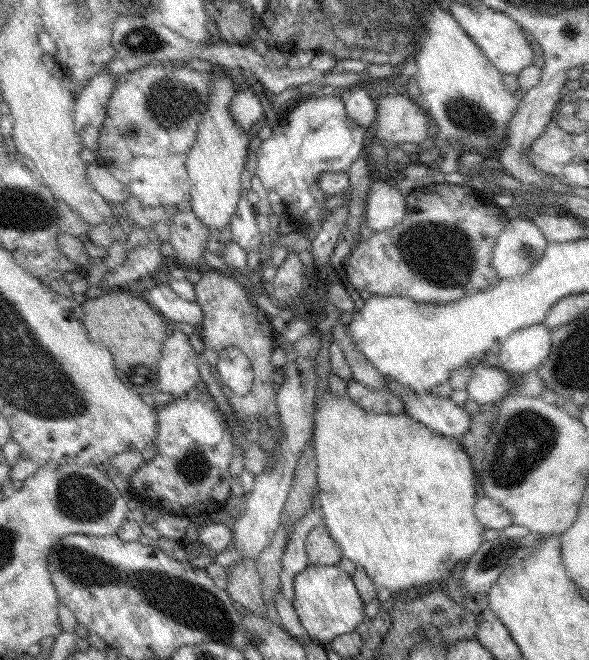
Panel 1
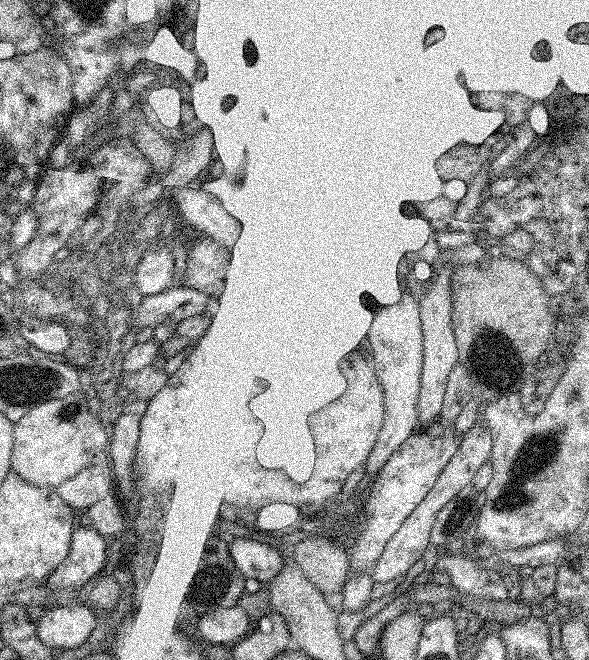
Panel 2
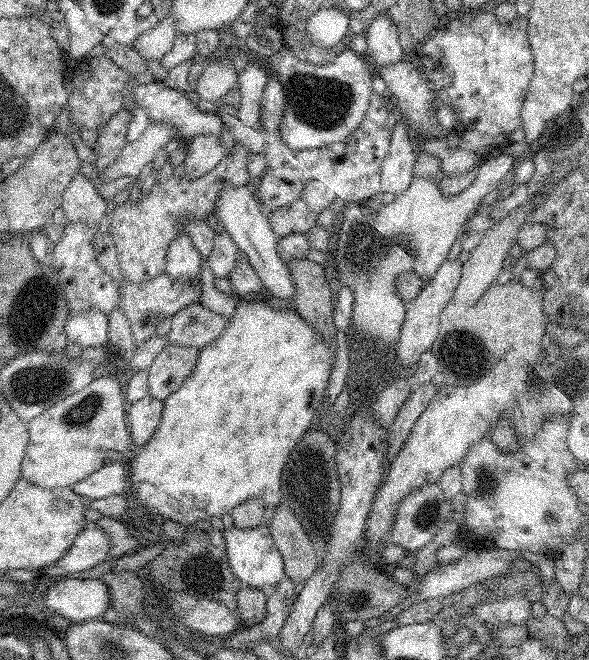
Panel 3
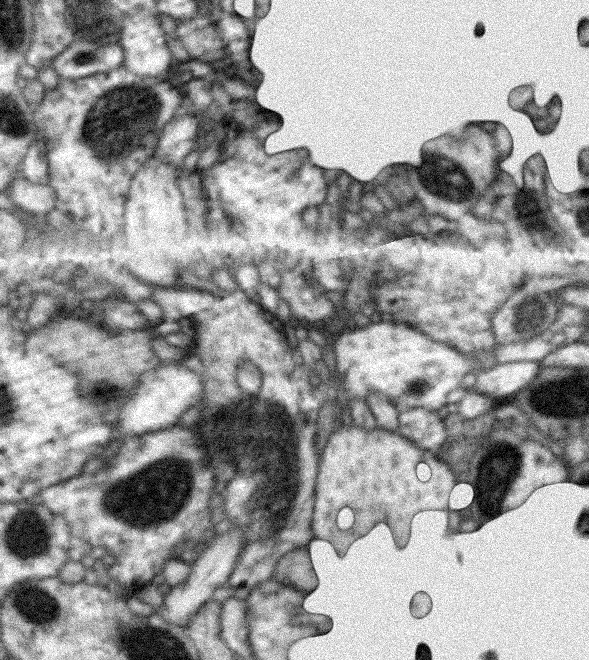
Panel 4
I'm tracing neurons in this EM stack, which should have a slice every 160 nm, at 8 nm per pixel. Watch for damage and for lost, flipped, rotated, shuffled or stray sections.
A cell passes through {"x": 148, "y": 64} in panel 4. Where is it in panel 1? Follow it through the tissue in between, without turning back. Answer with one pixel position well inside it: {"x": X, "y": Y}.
{"x": 181, "y": 7}

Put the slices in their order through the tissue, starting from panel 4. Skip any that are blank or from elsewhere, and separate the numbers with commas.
4, 1, 3, 2

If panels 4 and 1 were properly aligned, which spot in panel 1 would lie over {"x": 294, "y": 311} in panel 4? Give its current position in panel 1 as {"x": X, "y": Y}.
{"x": 285, "y": 303}

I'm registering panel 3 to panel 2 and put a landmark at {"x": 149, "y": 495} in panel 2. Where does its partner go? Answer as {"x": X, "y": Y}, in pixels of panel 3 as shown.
{"x": 172, "y": 492}

